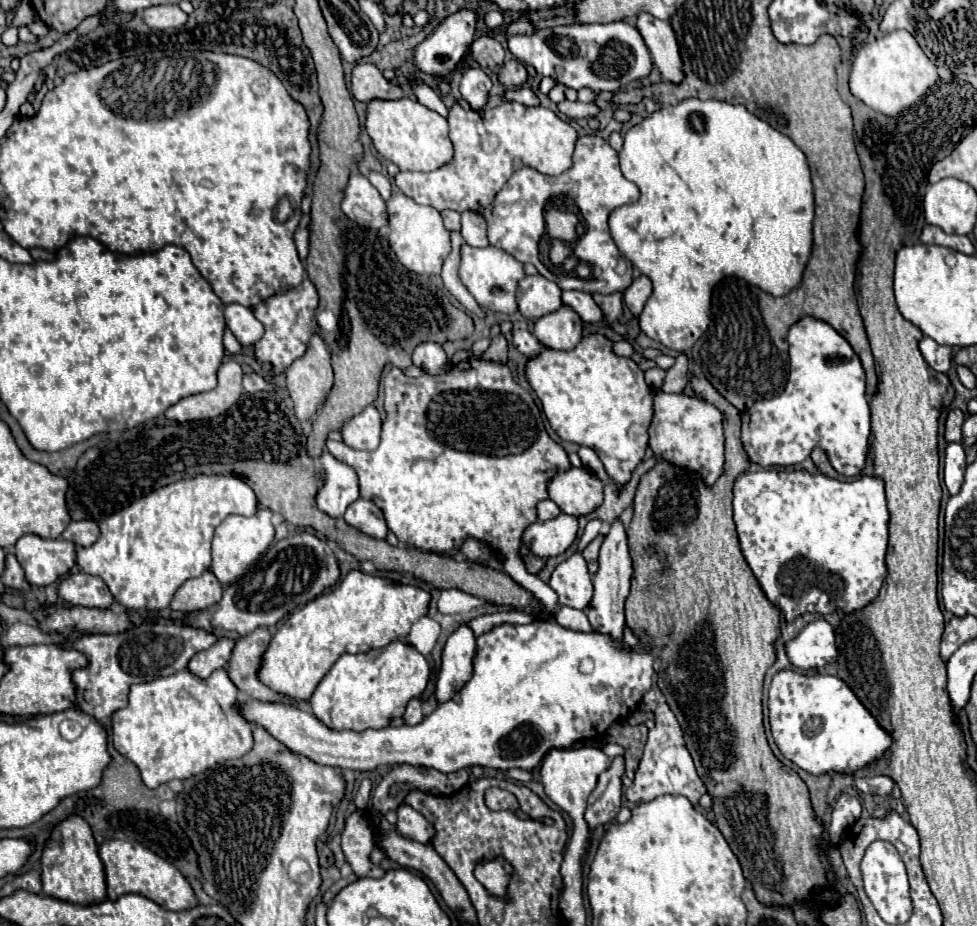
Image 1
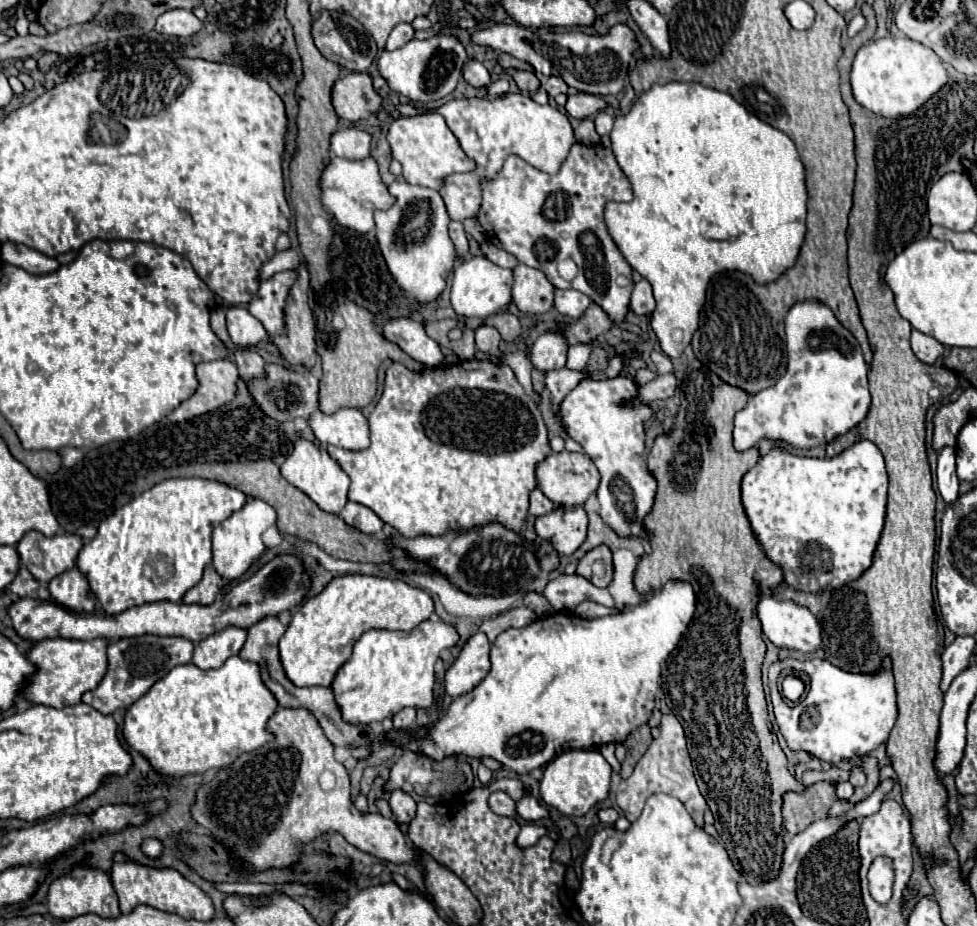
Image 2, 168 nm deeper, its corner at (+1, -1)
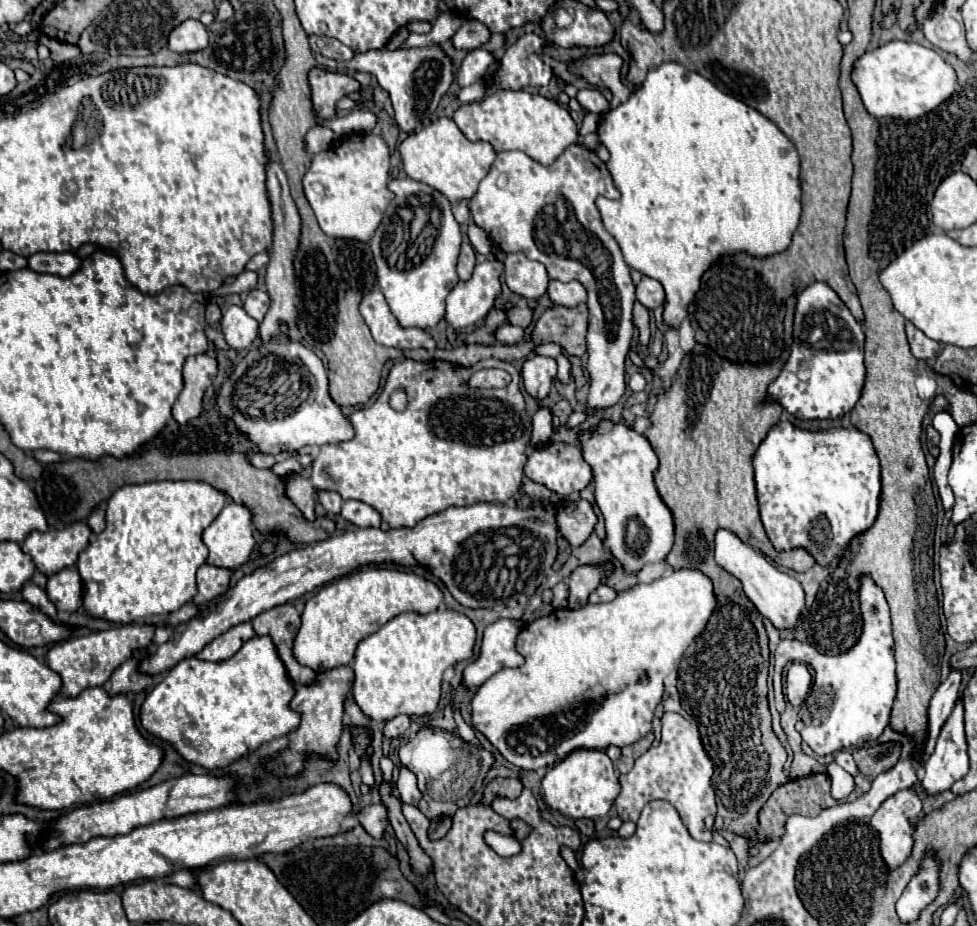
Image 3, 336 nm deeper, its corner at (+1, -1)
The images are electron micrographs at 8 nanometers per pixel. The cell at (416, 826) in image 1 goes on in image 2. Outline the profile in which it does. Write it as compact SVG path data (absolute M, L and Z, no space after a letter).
M393 791L389 797L389 805L393 809L395 821L401 825L409 825L411 819L415 817L417 803L411 797L407 797L407 793L403 793L403 791Z

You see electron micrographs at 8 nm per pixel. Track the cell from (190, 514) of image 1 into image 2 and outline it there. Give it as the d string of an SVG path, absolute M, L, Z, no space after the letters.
M167 479L149 491L141 493L135 501L129 501L123 509L117 509L107 517L97 535L83 545L77 557L79 571L87 577L99 607L105 613L121 613L129 607L155 603L155 601L181 601L181 597L201 581L203 569L211 565L211 533L231 513L239 511L249 497L237 487L213 481L213 479Z

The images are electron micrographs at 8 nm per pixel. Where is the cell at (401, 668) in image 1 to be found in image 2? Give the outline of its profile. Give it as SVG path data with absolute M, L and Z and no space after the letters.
M427 619L409 633L385 629L363 633L353 647L353 655L339 667L333 683L329 685L343 721L349 725L369 725L393 717L403 707L427 709L433 703L433 665L439 659L439 653L455 643L455 629L439 619Z

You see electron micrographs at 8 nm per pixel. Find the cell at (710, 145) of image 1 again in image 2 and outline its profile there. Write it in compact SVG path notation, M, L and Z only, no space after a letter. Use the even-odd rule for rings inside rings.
M667 83L667 85L653 85L647 93L643 93L633 109L627 115L619 115L615 119L613 131L611 131L611 141L613 141L613 153L617 157L619 167L627 175L627 179L633 185L635 199L629 203L607 203L605 207L605 223L609 229L609 235L613 237L615 245L627 259L627 263L639 271L653 287L657 307L651 315L651 329L655 331L661 349L665 355L671 359L681 357L683 349L691 343L693 333L699 327L699 313L705 301L705 291L715 273L721 271L741 271L751 275L759 285L767 285L777 281L787 269L791 269L797 261L799 249L805 241L805 215L807 215L807 187L805 187L805 167L799 159L799 153L795 149L795 143L783 133L777 131L775 127L763 123L755 115L751 115L741 103L737 103L729 93L721 93L709 87L703 87L699 83ZM675 333L681 333L681 339L675 337Z

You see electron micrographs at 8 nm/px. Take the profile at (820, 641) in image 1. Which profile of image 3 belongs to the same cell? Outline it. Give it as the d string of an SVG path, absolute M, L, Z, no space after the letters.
M717 529L715 533L715 561L721 569L725 569L727 573L731 573L741 581L745 595L751 599L757 611L763 617L767 617L777 629L791 629L797 625L797 617L805 607L805 593L795 577L775 569L759 551L741 541L729 529Z

